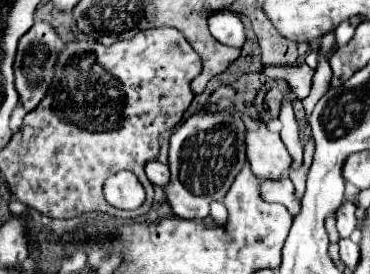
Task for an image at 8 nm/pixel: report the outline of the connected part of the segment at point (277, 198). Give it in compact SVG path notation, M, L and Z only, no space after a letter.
M289 172L276 182L272 182L268 178L260 180L260 198L264 198L264 202L280 202L280 204L284 204L290 210L292 216L296 216L298 210L300 210L300 202L294 198L294 185Z

